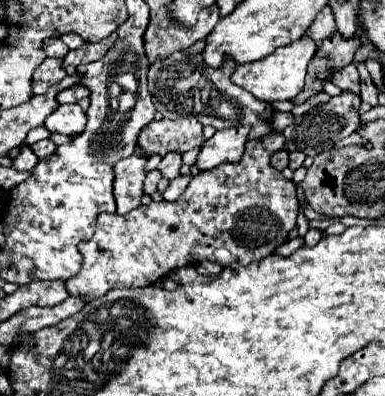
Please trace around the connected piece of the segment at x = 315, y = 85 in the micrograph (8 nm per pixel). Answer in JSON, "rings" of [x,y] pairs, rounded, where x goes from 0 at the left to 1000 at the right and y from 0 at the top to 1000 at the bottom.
{"rings":[[[865,86],[860,96],[839,101],[797,172],[797,207],[787,232],[777,232],[777,242],[766,242],[756,258],[787,263],[818,237],[839,232],[834,202],[860,202],[870,182],[912,162],[927,121],[932,121],[932,91],[922,91],[922,101],[881,101],[881,86]]]}

